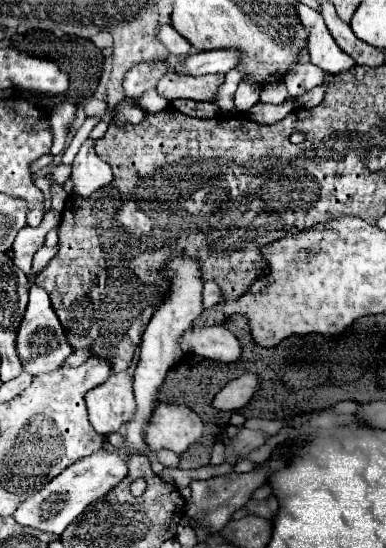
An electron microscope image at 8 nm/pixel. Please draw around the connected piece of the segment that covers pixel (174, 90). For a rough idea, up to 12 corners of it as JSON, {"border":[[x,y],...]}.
{"border":[[166,75],[158,93],[168,101],[214,101],[224,75]]}

